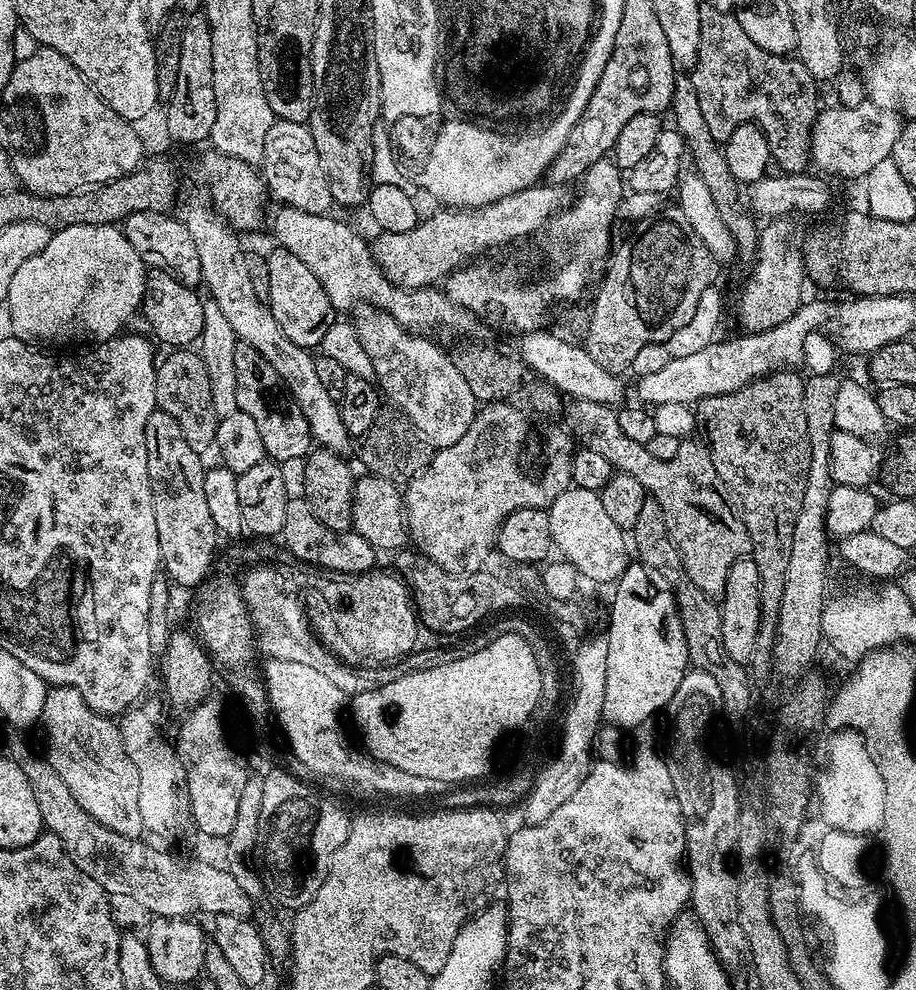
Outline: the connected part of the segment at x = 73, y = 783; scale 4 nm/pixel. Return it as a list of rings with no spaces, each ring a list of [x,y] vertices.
[[[59,686],[47,689],[42,725],[48,735],[48,764],[61,776],[83,811],[88,811],[102,826],[136,838],[145,831],[138,810],[139,771],[127,757],[120,731],[112,723],[109,717],[86,706],[78,690]]]

